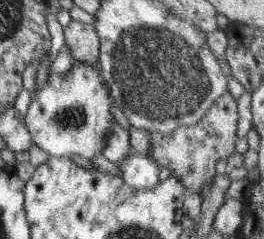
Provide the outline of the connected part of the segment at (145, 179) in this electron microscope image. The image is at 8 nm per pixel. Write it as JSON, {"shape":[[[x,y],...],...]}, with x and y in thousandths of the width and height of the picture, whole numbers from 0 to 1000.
{"shape":[[[492,649],[447,686],[458,749],[470,766],[515,791],[576,791],[606,766],[598,690],[591,674],[545,649]]]}

